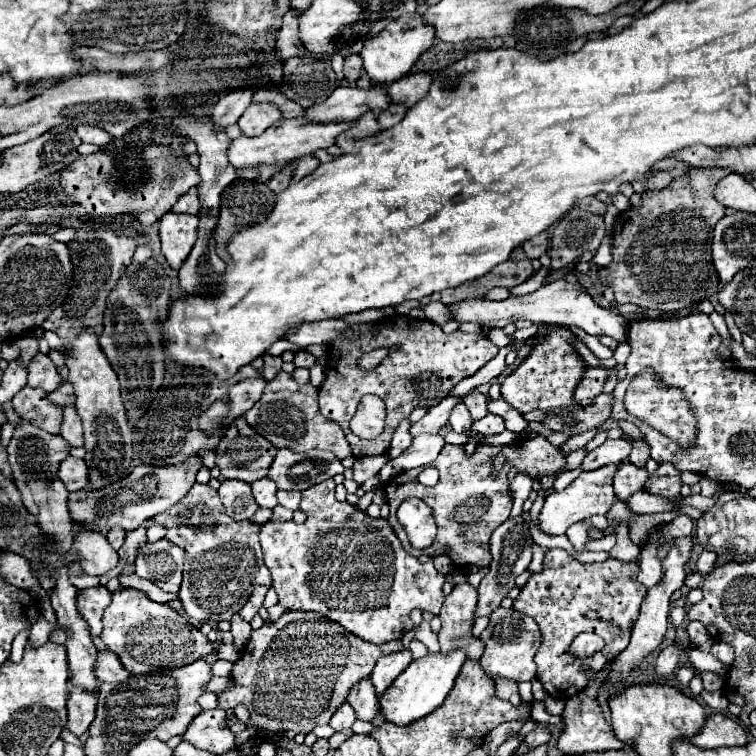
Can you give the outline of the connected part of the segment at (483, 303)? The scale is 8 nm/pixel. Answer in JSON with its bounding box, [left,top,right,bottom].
[449,279,625,343]

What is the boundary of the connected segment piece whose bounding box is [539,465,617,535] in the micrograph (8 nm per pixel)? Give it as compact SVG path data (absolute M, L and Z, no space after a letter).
M617 465L601 467L601 469L595 469L595 471L583 471L563 491L549 493L547 499L545 499L545 505L539 513L539 529L547 535L565 535L569 525L583 521L583 519L589 519L593 515L605 515L609 511L609 507L617 501L617 497L613 493L613 485L611 485L615 471L617 471Z

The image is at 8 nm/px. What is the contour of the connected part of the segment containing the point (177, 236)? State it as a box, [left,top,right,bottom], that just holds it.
[159,213,199,269]

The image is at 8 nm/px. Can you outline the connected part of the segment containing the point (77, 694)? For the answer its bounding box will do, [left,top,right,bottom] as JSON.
[67,687,97,735]

